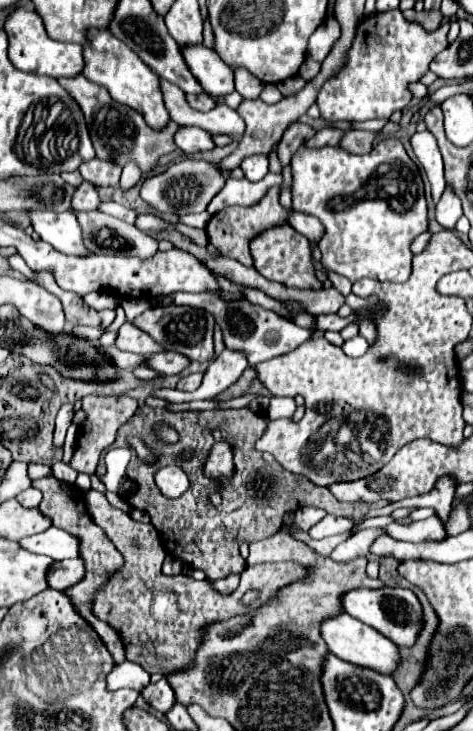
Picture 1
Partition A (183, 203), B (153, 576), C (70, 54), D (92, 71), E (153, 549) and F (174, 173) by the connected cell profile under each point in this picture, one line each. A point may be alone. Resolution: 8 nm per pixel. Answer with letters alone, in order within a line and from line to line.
A F
B E
C
D

